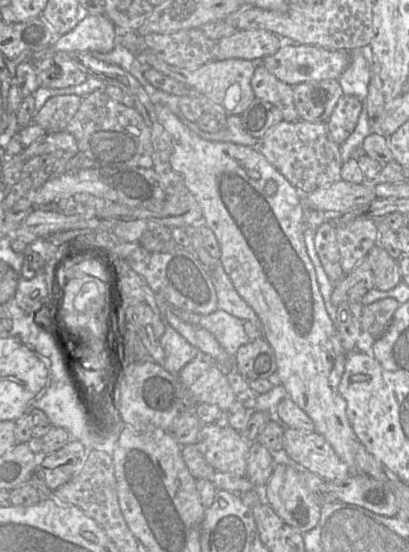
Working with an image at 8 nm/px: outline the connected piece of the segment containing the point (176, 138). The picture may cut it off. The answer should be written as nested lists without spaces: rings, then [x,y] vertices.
[[[156,103],[154,109],[171,139],[171,167],[182,177],[184,186],[200,204],[203,222],[213,231],[220,247],[219,262],[239,295],[258,315],[263,338],[274,351],[276,373],[288,397],[311,418],[315,431],[324,436],[351,473],[361,473],[355,462],[359,440],[346,415],[347,402],[338,390],[347,353],[338,341],[334,323],[326,311],[319,290],[314,266],[307,254],[303,235],[303,194],[254,147],[202,139],[185,126],[168,107]]]

